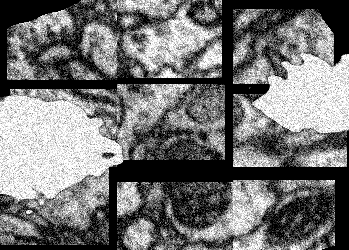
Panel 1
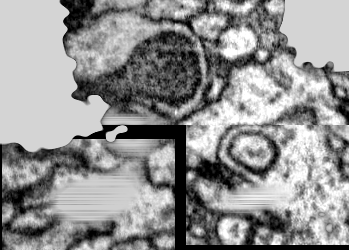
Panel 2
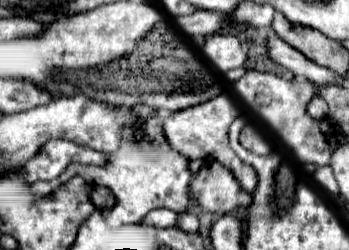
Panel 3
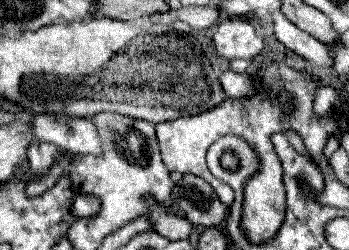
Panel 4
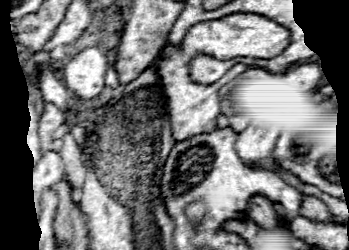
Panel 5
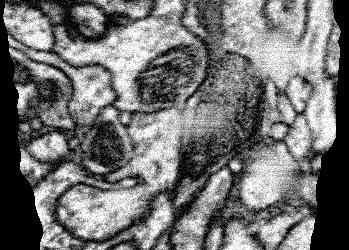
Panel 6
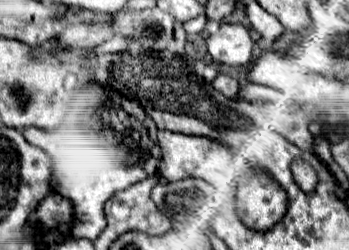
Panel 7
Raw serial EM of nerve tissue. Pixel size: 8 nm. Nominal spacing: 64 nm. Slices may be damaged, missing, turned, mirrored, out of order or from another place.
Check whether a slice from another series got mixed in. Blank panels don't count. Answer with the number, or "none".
none

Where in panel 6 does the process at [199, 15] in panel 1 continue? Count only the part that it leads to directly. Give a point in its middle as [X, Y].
[90, 22]

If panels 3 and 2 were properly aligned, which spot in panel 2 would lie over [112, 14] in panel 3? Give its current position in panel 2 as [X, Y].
[101, 25]

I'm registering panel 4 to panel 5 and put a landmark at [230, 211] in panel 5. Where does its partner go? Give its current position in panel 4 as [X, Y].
[76, 173]

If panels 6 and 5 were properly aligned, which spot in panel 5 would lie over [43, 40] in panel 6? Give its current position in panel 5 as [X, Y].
[304, 201]

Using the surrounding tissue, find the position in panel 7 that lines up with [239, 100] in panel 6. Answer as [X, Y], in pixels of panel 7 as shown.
[151, 72]

